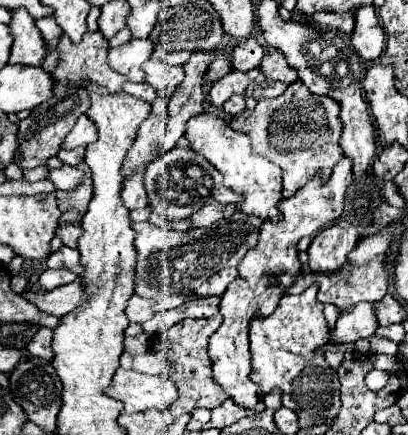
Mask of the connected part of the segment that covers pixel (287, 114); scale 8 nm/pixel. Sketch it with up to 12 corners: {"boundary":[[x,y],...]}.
{"boundary":[[301,81],[231,119],[293,197],[343,157],[339,103]]}

